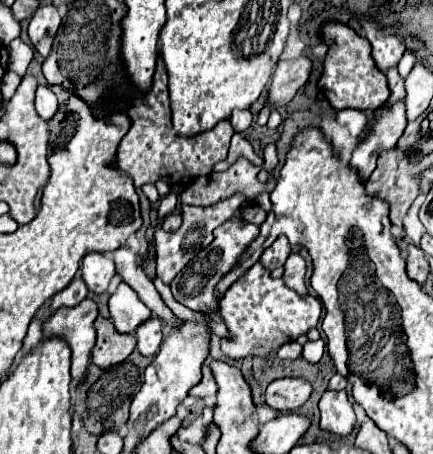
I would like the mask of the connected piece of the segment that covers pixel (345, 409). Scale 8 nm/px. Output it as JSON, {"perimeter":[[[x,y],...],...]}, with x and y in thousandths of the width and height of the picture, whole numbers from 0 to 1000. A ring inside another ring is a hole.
{"perimeter":[[[755,861],[741,874],[741,945],[801,963],[820,945],[820,910],[815,892],[806,888],[806,874],[797,861]]]}

